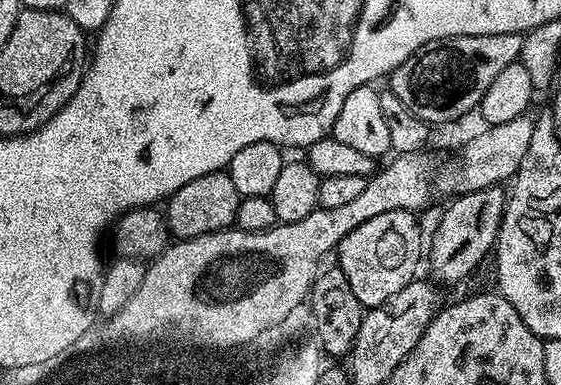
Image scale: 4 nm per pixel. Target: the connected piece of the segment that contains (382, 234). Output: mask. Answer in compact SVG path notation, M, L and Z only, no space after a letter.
M382 210L380 216L364 220L360 228L352 228L336 247L336 265L348 276L356 300L363 308L383 306L400 288L415 281L414 269L424 258L424 234L409 210Z

